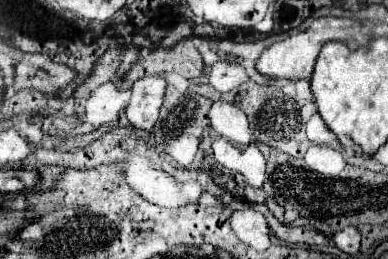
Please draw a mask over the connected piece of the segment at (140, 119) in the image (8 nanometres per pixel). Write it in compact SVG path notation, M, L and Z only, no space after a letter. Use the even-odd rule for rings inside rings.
M146 76L134 82L134 86L130 88L132 96L126 106L126 116L134 128L146 132L152 130L152 126L158 120L164 90L166 90L164 76Z

